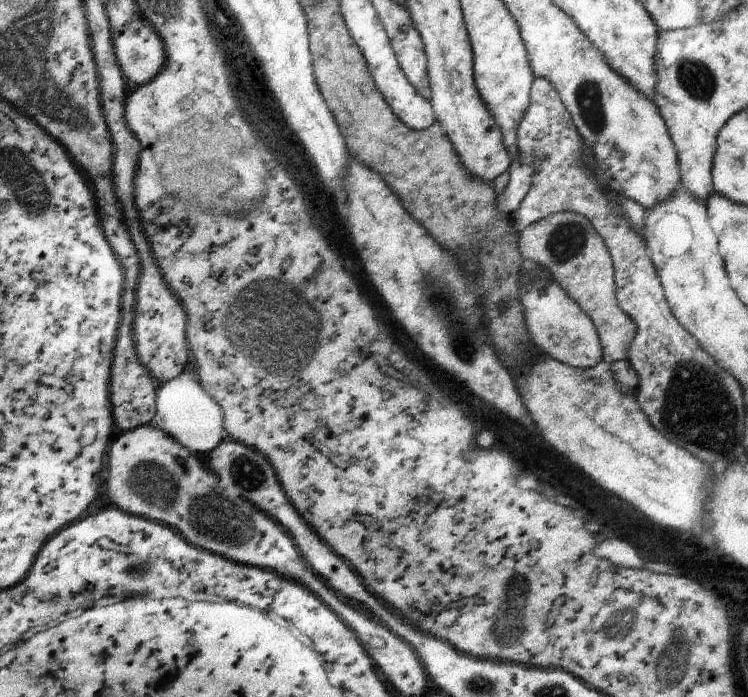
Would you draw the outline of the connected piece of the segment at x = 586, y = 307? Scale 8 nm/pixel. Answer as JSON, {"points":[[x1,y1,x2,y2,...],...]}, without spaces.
{"points":[[558,212,530,224,518,233,517,247,524,259,530,259,539,264,571,297,580,305,580,308,592,319,596,327,602,358,606,363,628,360,628,347,636,336,634,321,624,314,617,303,615,270,609,250,604,245,598,232,592,227,591,221,584,216,572,212]]}

